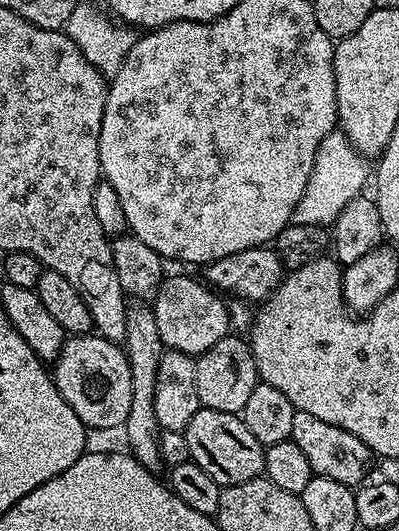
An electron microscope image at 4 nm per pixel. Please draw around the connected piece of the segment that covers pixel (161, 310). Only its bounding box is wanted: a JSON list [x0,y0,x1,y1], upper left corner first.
[151,275,230,358]

